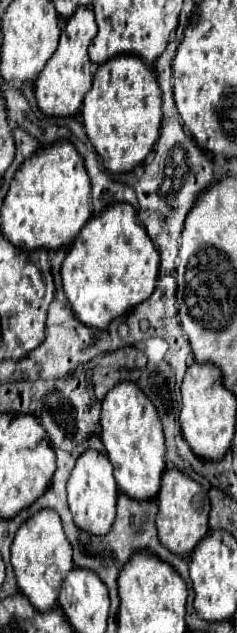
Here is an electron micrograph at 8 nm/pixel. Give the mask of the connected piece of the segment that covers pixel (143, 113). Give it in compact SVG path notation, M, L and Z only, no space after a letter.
M118 55L100 65L92 89L82 105L82 119L90 143L110 173L128 173L154 149L160 135L162 91L154 71L134 55Z

